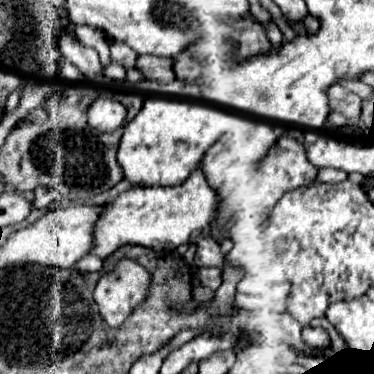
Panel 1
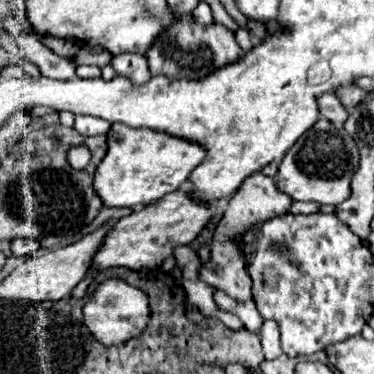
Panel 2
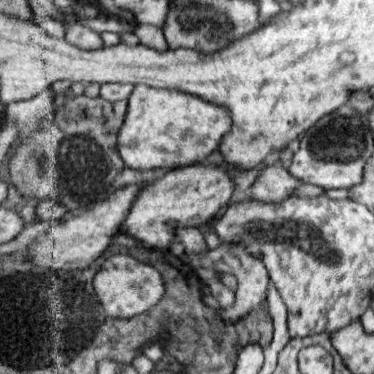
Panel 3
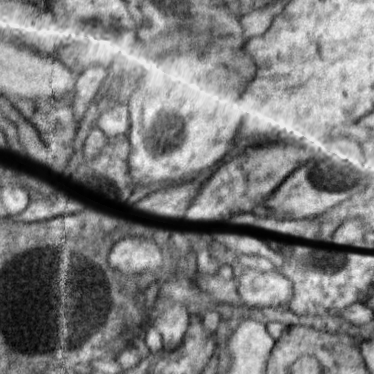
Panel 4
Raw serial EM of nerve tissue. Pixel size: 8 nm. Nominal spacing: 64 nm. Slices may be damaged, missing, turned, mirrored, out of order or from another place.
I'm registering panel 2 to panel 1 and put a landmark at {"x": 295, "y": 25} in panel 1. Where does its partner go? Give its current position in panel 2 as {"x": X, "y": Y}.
{"x": 267, "y": 36}

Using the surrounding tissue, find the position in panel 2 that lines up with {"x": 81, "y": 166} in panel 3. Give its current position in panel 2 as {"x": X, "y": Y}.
{"x": 61, "y": 202}

